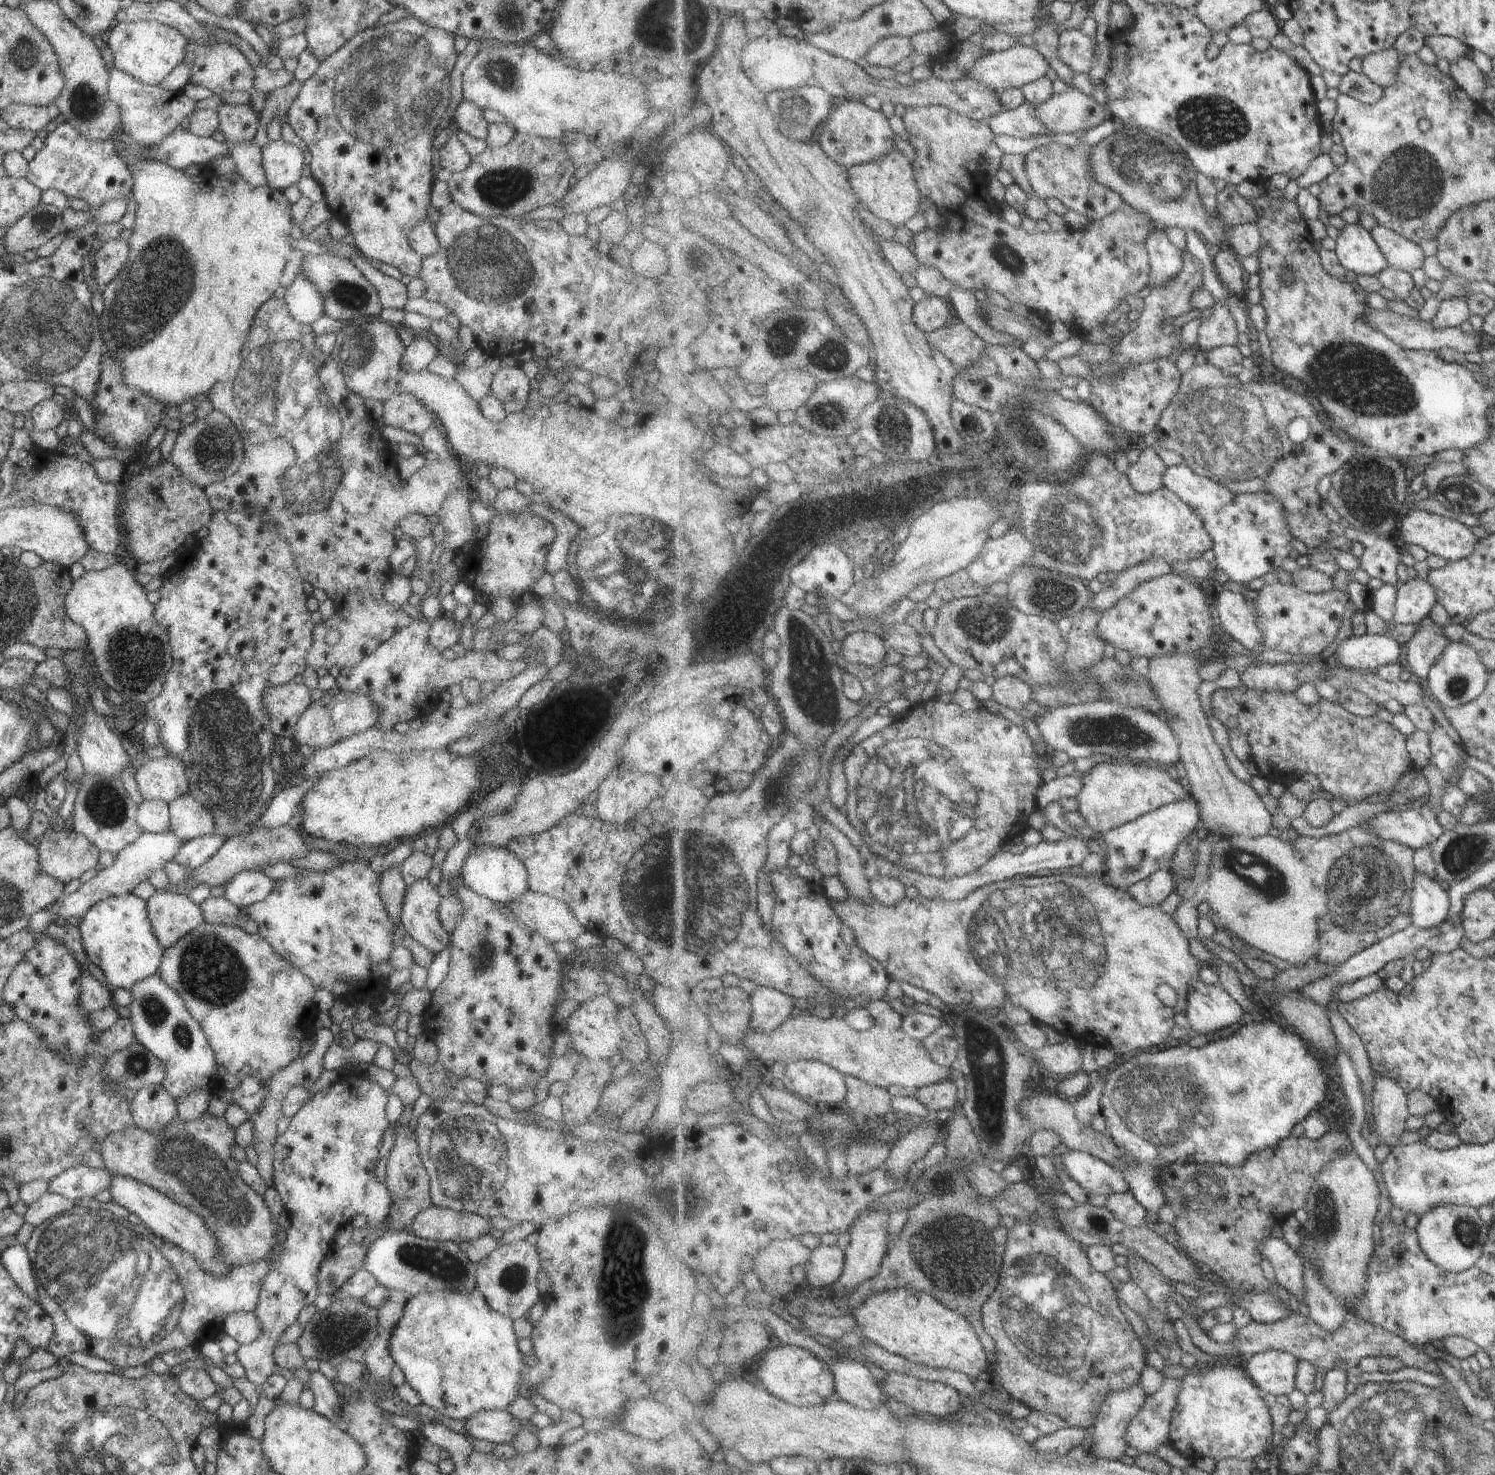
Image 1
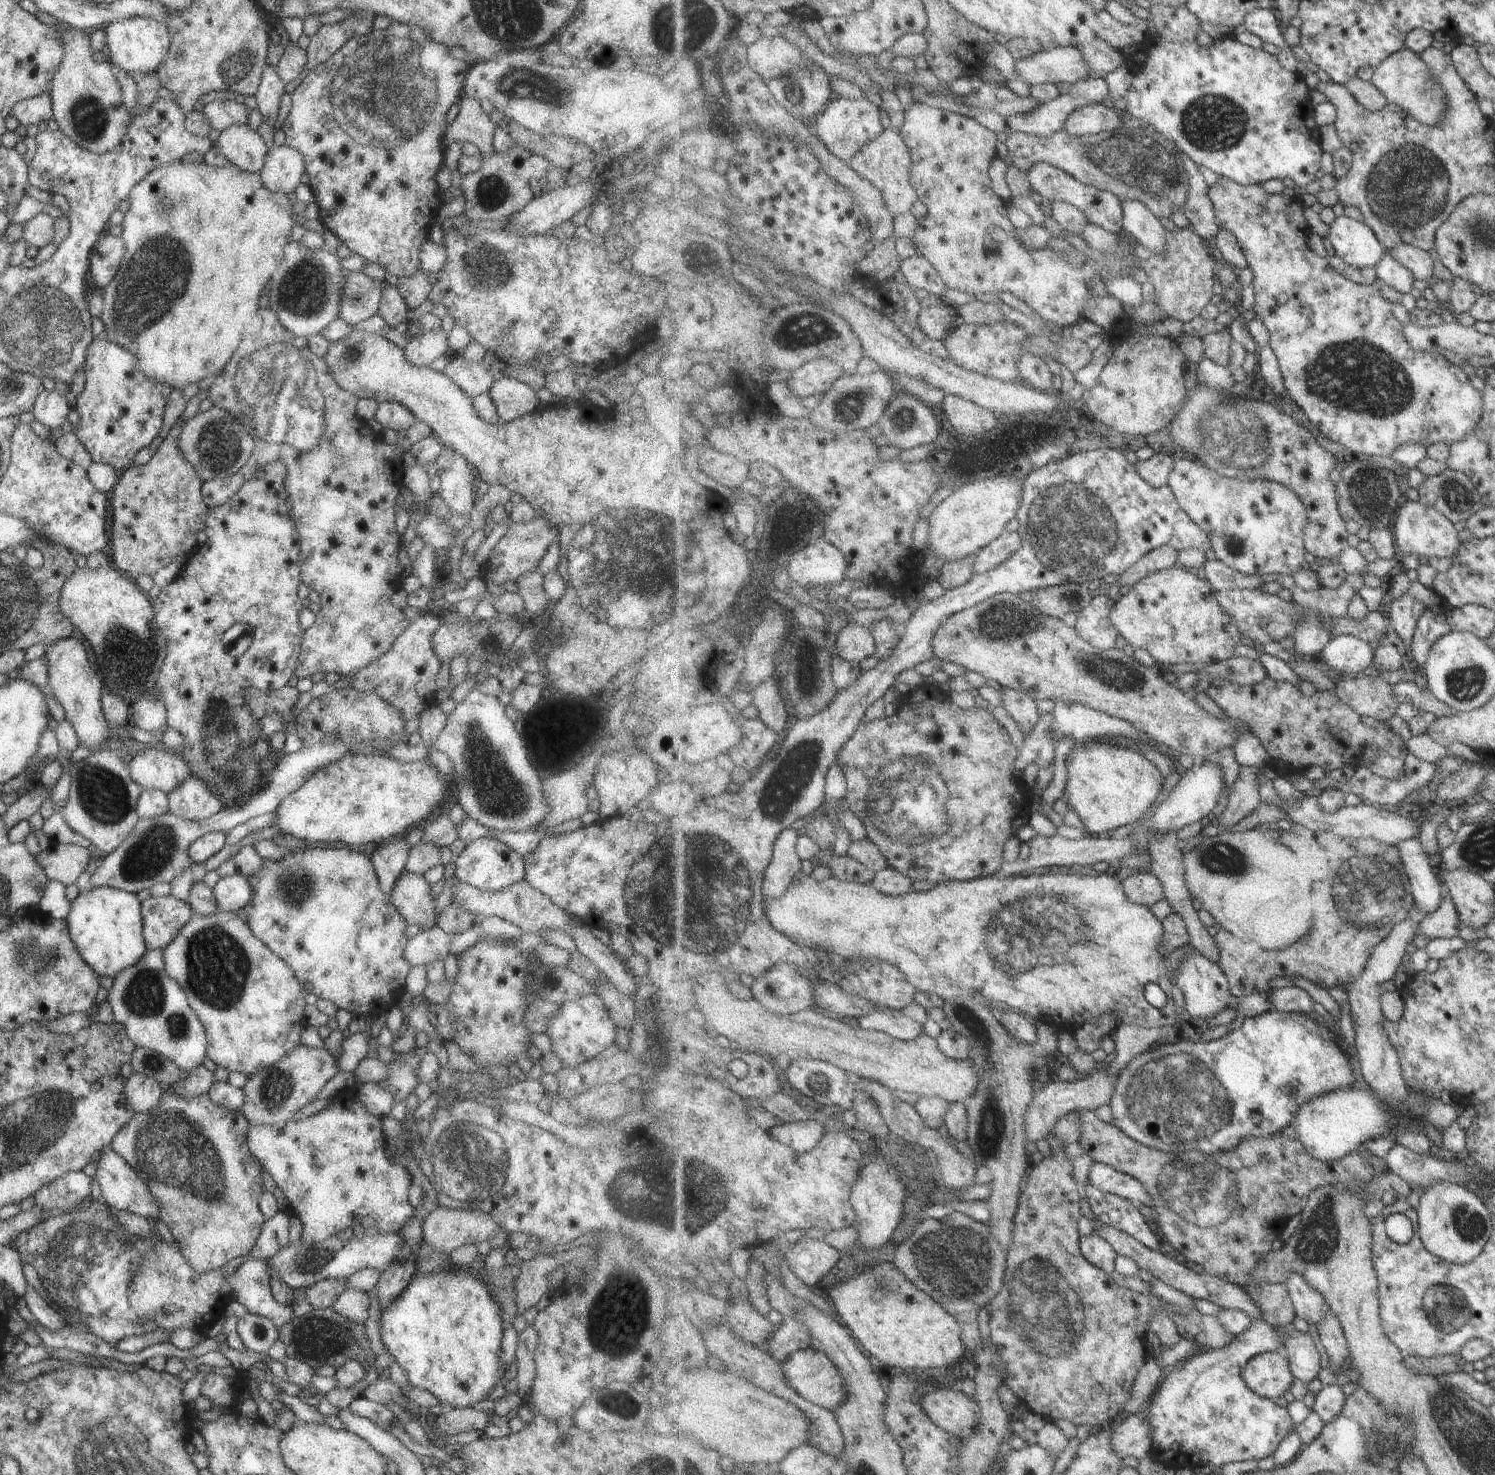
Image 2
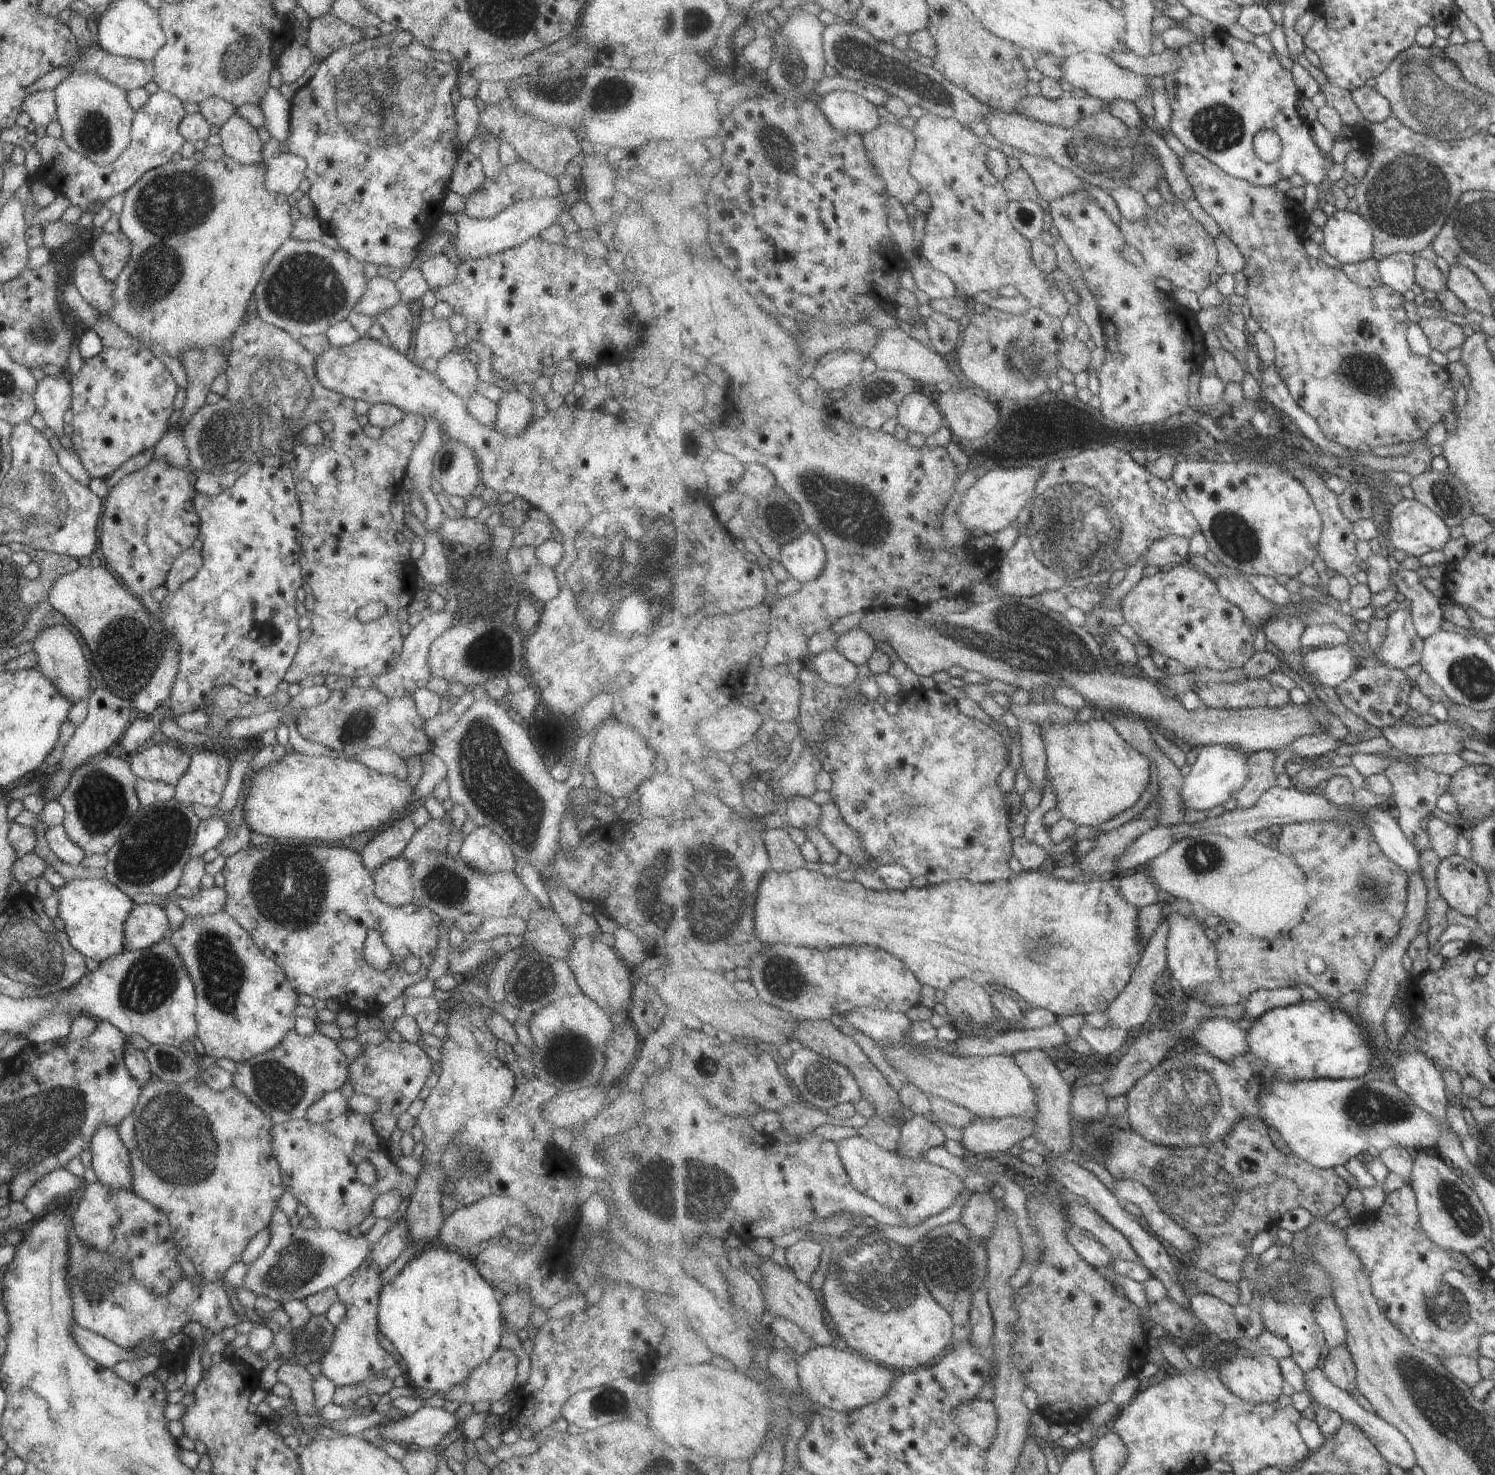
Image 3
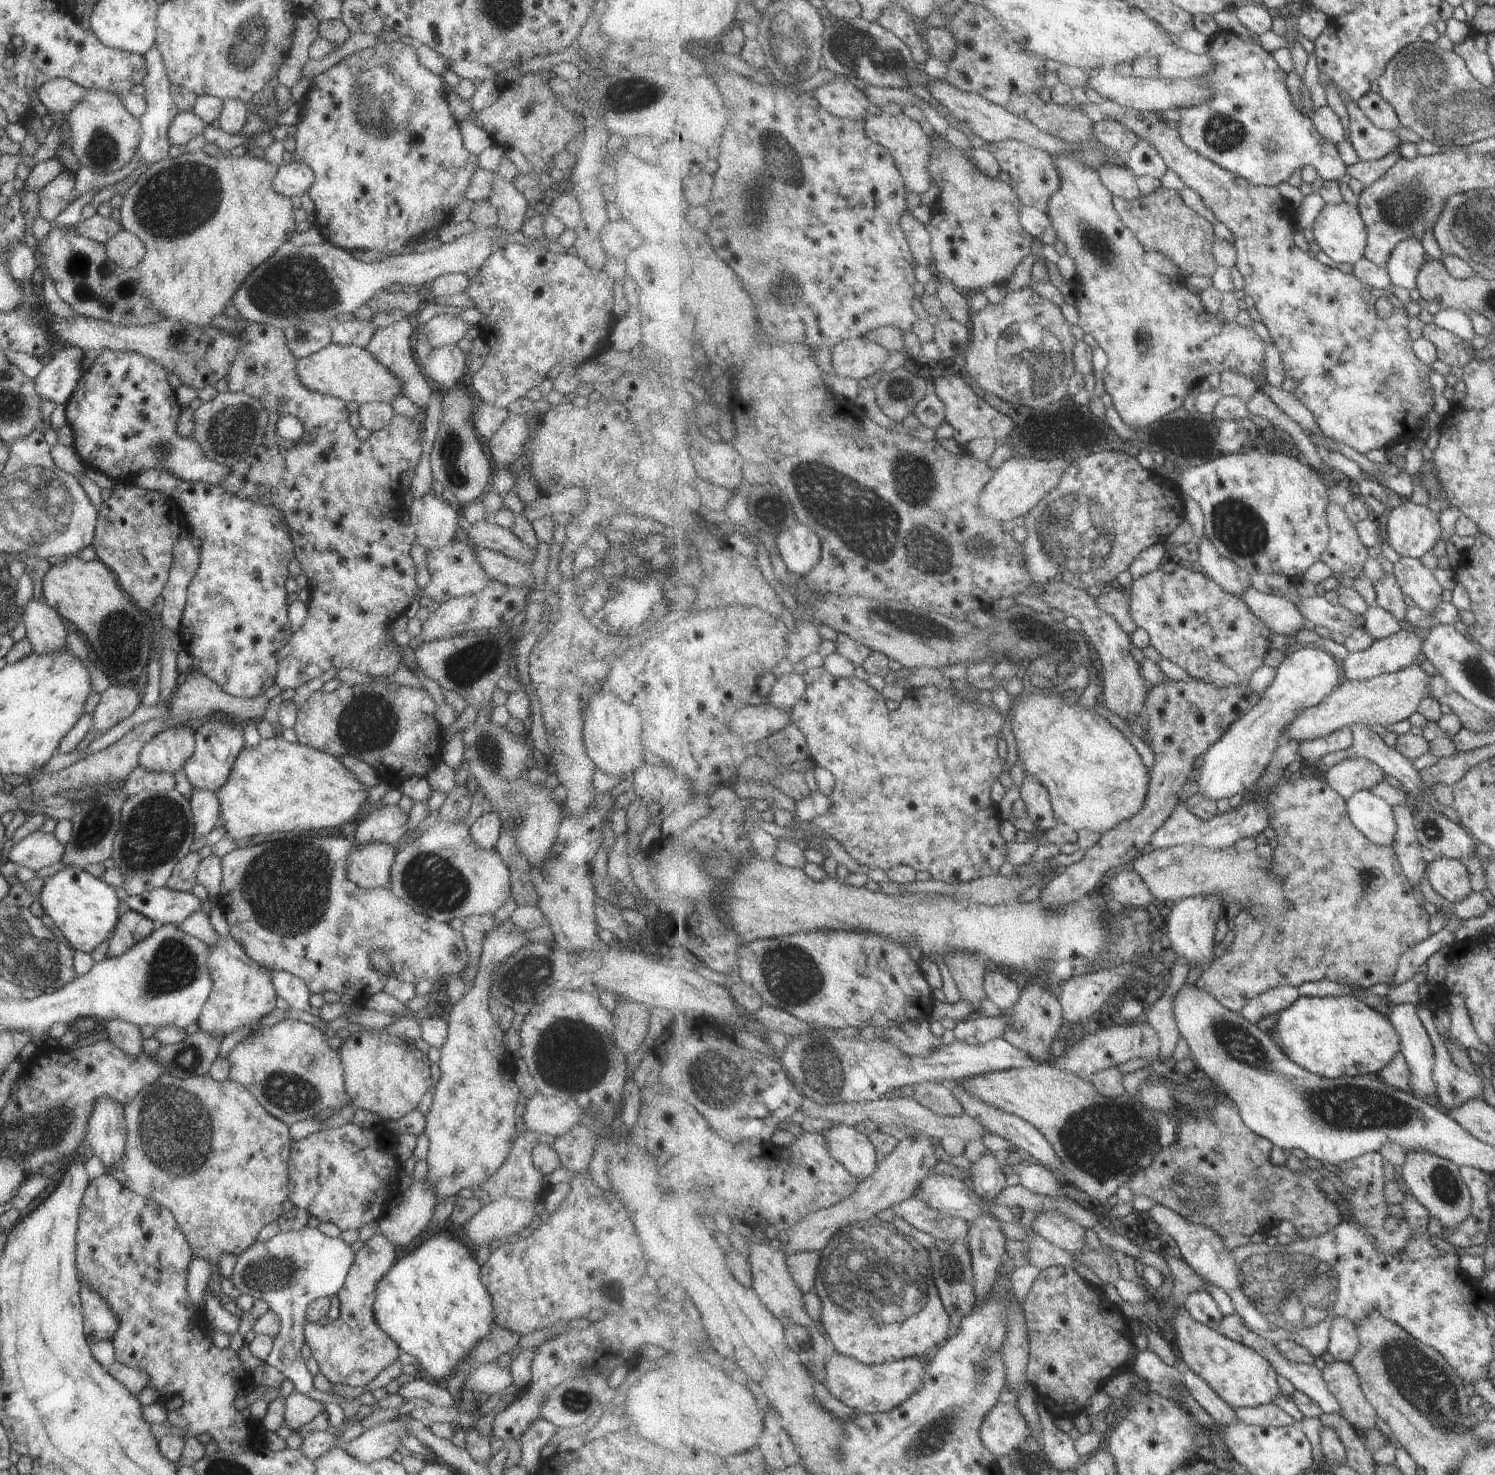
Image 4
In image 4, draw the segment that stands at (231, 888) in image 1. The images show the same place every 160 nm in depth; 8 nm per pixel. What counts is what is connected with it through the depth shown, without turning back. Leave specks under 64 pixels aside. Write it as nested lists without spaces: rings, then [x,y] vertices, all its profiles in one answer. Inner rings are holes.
[[[165,887],[129,895],[124,902],[131,910],[144,914],[157,925],[182,922],[196,910],[202,909],[205,903],[192,891],[169,890]]]

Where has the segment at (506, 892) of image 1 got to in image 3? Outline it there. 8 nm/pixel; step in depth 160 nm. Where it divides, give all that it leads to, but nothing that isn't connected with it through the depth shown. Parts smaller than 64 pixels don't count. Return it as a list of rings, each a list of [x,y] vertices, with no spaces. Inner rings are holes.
[[[477,826],[464,838],[458,858],[472,870],[484,874],[494,874],[502,870],[514,871],[518,862],[512,848],[486,826]]]

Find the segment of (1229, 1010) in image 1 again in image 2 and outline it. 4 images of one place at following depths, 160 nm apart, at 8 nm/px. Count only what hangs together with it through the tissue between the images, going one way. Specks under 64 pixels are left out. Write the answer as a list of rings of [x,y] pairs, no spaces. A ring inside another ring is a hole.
[[[1192,944],[1190,946],[1194,949],[1194,954],[1186,958],[1179,966],[1175,982],[1177,982],[1185,995],[1186,1009],[1192,1015],[1193,1020],[1207,1020],[1214,1018],[1221,1012],[1225,1012],[1228,1008],[1232,1008],[1236,1004],[1236,999],[1226,972],[1218,964],[1214,964],[1208,956],[1204,956],[1202,952],[1194,948]]]

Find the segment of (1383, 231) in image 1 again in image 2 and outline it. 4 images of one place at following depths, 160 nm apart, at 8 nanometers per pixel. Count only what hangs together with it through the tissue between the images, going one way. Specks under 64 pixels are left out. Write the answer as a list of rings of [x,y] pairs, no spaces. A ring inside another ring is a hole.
[[[1400,244],[1392,248],[1390,254],[1398,258],[1398,262],[1402,262],[1408,270],[1412,270],[1417,280],[1431,281],[1436,278],[1434,276],[1436,274],[1435,259],[1430,252],[1410,244]]]

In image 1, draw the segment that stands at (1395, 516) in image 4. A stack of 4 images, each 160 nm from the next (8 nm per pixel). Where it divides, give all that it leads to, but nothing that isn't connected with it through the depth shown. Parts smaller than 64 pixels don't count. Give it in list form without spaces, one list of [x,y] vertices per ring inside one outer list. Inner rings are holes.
[[[1414,508],[1403,518],[1399,533],[1402,534],[1407,545],[1417,544],[1428,552],[1442,556],[1448,561],[1459,561],[1468,557],[1476,549],[1476,544],[1479,542],[1470,529],[1462,522]]]

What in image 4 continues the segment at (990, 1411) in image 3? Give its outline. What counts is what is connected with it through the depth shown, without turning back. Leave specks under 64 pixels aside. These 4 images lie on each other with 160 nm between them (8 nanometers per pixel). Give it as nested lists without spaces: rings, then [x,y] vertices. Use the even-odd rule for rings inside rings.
[[[999,1403],[984,1420],[982,1442],[997,1456],[1018,1452],[1032,1436],[1030,1424],[1016,1404]]]

